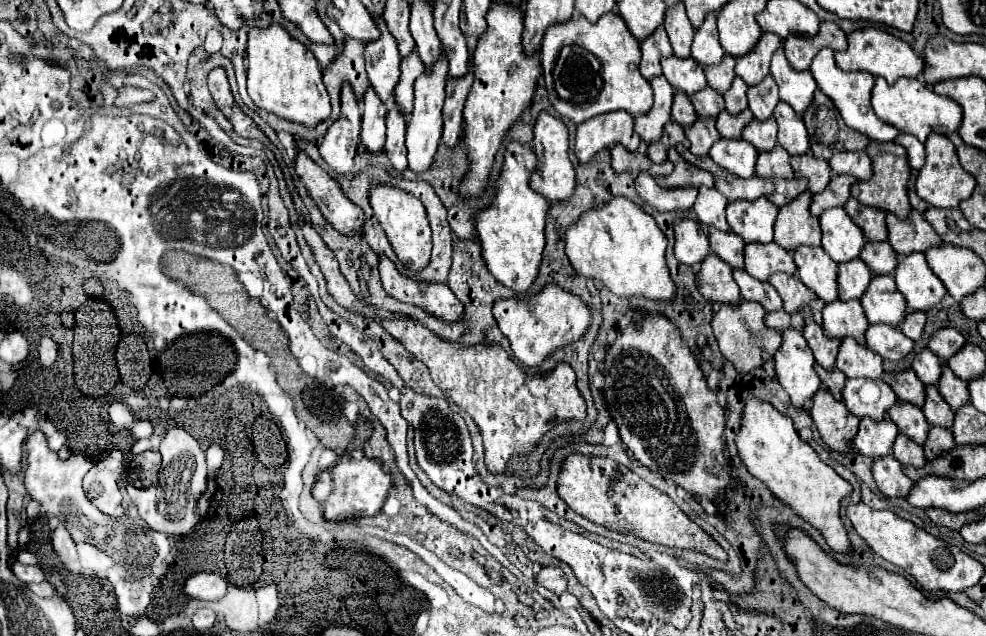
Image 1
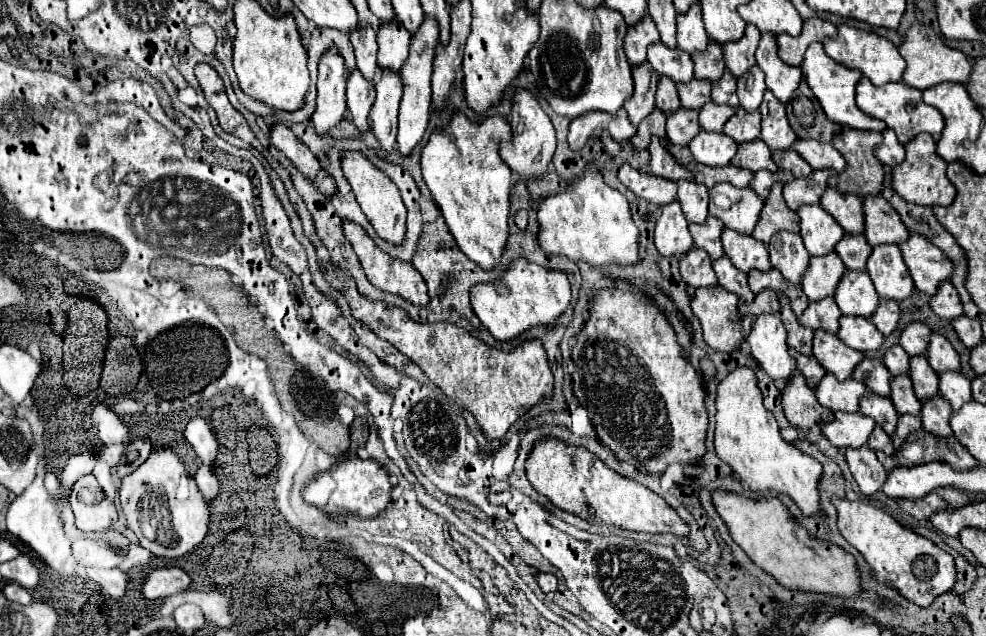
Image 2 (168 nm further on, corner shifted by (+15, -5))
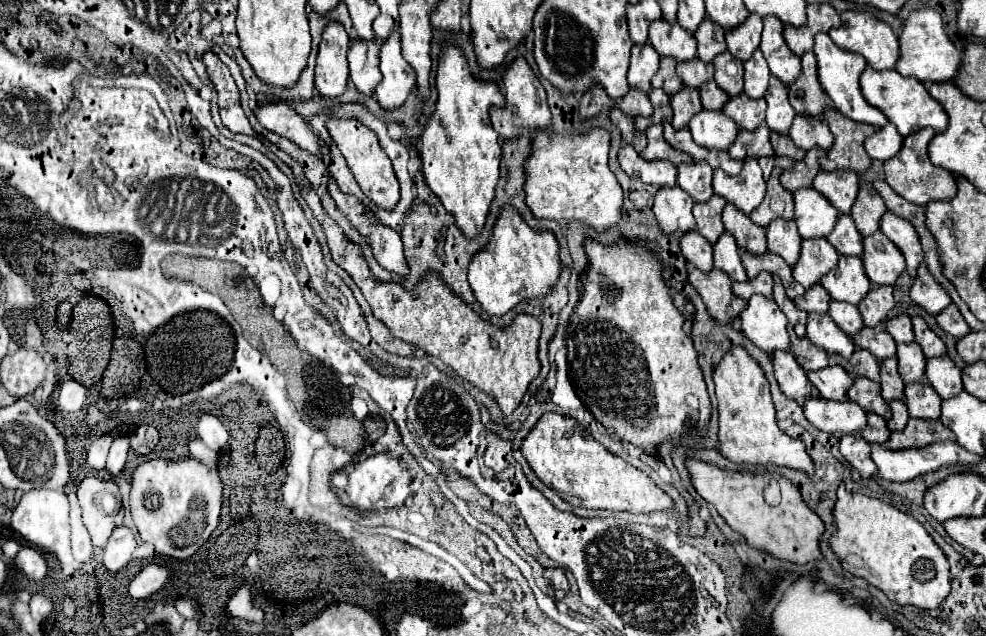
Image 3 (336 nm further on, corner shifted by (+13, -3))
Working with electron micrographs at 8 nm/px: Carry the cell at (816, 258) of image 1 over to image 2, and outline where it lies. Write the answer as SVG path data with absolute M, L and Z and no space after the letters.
M779 231L779 235L775 235L773 241L769 241L769 255L771 255L771 265L777 271L781 271L781 275L789 283L801 285L801 275L805 275L811 255L803 247L799 235Z

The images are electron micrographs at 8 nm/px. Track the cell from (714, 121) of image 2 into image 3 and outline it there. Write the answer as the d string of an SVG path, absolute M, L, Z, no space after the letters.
M705 81L699 87L699 93L701 93L703 109L709 109L709 111L721 111L723 103L727 103L729 99L729 95L723 89L719 89L715 81Z

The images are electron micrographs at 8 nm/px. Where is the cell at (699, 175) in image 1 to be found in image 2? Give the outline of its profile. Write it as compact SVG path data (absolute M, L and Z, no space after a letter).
M657 137L651 139L651 145L649 145L649 153L651 153L651 163L641 167L639 171L645 173L645 175L657 175L657 177L663 177L663 179L669 179L669 181L693 181L693 173L687 171L685 167L677 165L677 161L663 149L661 141Z

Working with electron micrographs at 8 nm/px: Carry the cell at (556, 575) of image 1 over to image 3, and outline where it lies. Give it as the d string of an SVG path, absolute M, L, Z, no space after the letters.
M557 567L557 569L551 569L549 571L549 581L557 587L557 589L563 589L563 591L569 591L569 581L567 581L567 575L565 575L565 569Z

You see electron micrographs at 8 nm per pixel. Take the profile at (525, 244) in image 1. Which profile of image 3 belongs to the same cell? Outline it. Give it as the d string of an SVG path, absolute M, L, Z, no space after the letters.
M447 43L441 45L435 87L435 111L421 135L421 171L429 189L441 199L445 209L455 215L459 229L463 229L467 237L475 237L485 225L499 179L501 143L489 121L489 107L503 105L503 93L495 83L473 77L463 49Z

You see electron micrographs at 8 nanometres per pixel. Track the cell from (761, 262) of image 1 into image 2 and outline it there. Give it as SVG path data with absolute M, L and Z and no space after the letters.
M723 231L723 249L725 255L731 259L731 263L743 271L749 273L751 269L757 271L769 271L769 251L763 243L757 243L757 239L747 235L737 235L737 231Z

